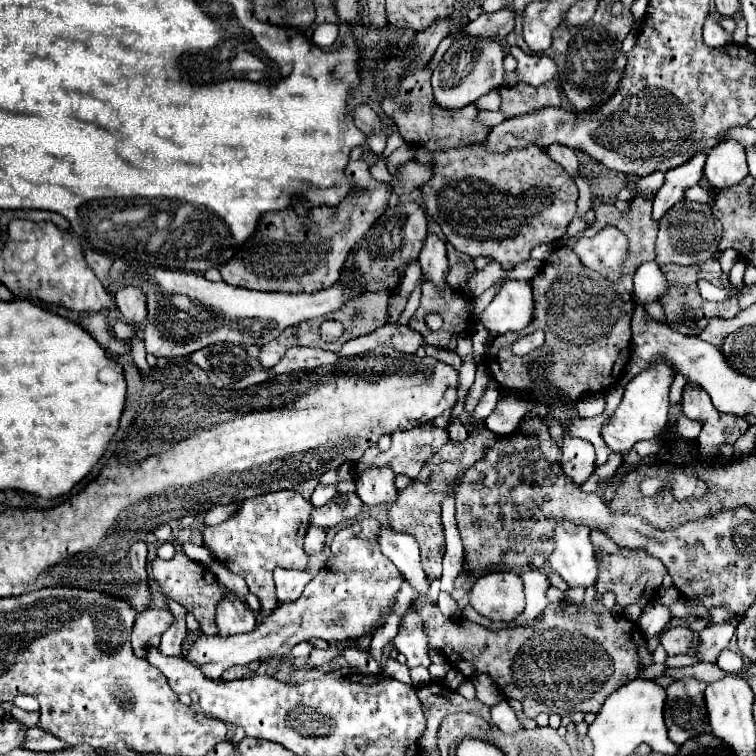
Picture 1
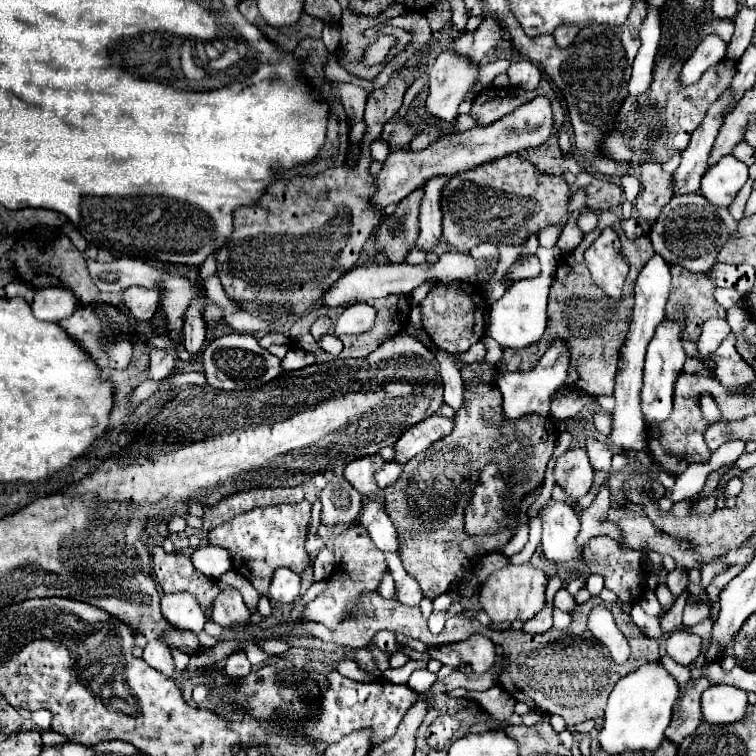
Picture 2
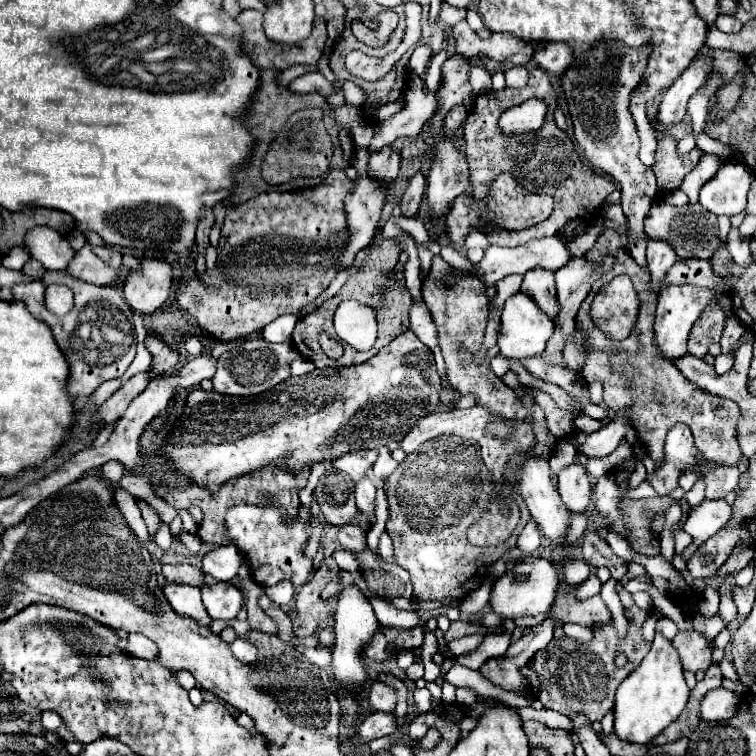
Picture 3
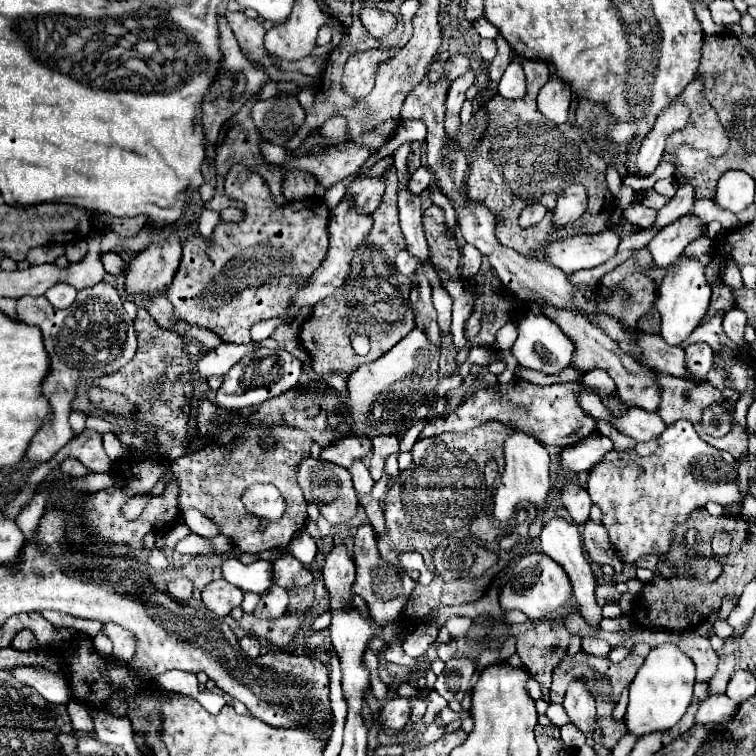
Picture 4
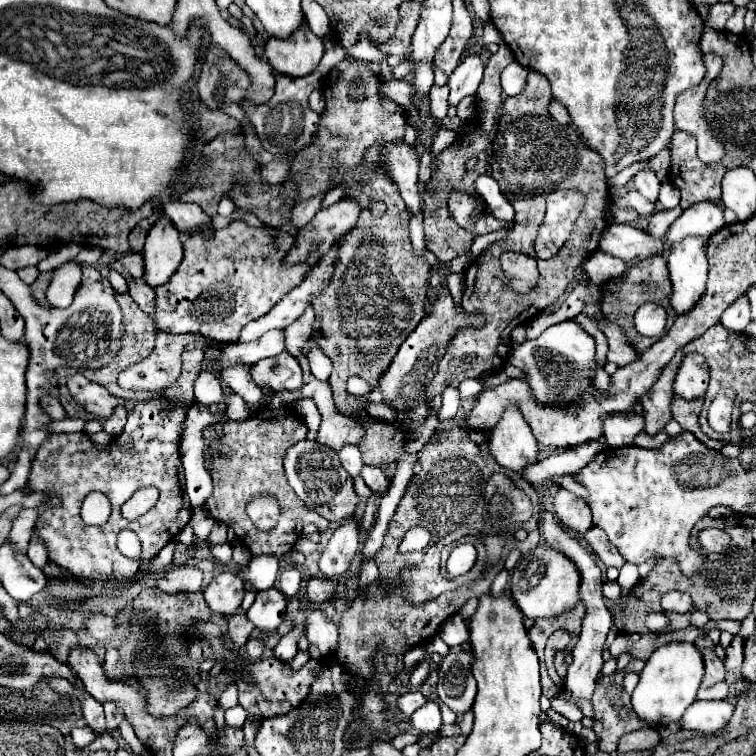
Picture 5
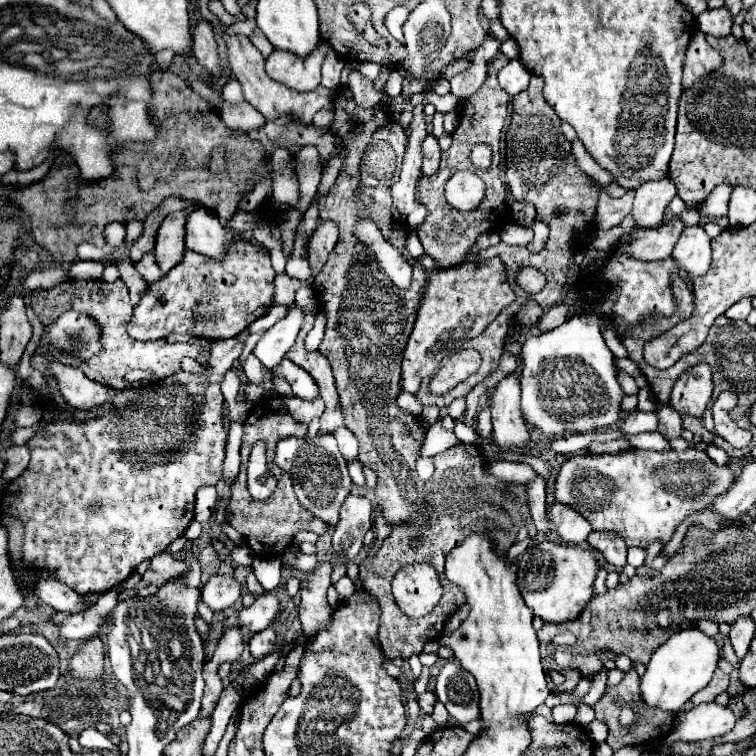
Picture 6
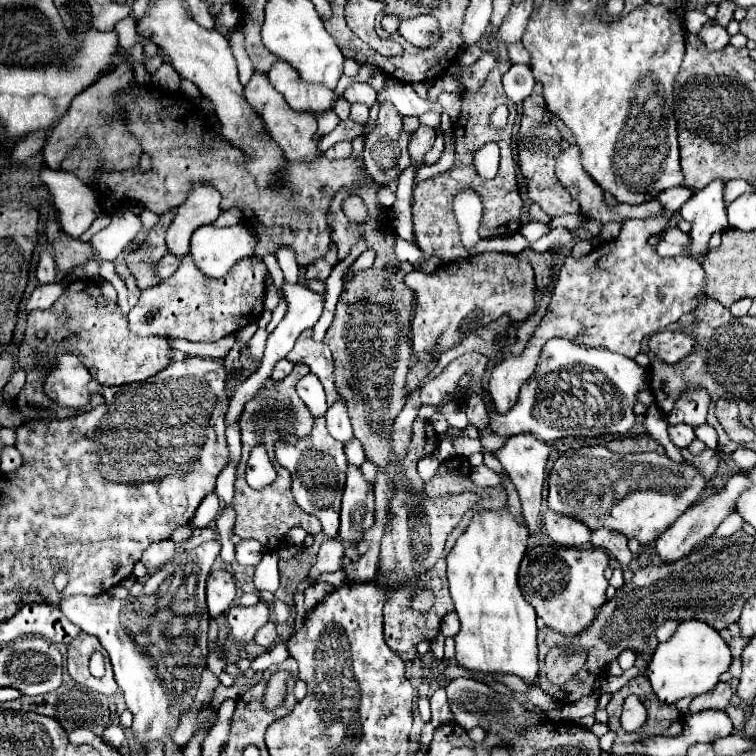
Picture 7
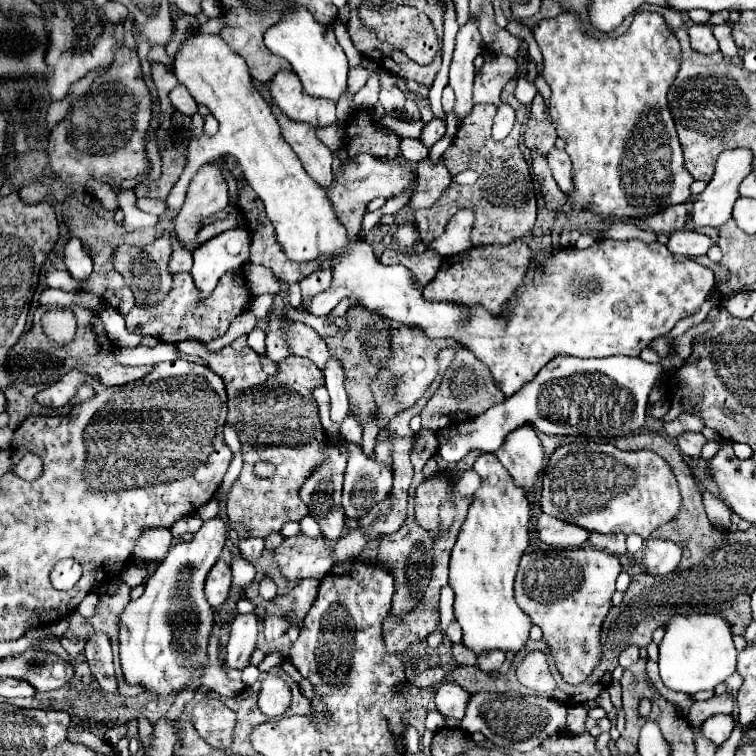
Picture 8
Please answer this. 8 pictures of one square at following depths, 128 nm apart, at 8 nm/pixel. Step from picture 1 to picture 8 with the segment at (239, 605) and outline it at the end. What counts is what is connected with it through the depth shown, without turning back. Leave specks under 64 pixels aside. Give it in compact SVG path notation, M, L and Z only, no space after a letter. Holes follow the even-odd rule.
M218 560L212 568L212 572L208 574L206 580L206 598L210 602L212 608L220 610L222 604L228 600L228 592L230 592L230 582L232 582L232 570L224 560Z

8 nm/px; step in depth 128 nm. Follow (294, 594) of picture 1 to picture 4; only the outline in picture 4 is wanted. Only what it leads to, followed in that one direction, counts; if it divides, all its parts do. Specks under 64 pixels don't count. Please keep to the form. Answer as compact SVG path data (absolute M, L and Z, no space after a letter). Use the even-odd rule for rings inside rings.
M272 584L268 588L268 592L262 594L262 600L258 604L258 608L254 610L254 614L258 618L280 618L288 608L288 592L286 588L280 588L276 584Z

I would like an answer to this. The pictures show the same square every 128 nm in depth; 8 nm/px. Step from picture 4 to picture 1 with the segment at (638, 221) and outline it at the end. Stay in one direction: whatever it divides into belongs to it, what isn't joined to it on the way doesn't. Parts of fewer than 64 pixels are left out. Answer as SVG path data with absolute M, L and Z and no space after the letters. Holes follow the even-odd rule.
M680 202L674 208L670 208L660 222L658 240L656 240L656 264L700 264L704 260L710 260L714 254L718 254L718 244L722 236L722 224L712 214L712 208L708 204L698 202Z

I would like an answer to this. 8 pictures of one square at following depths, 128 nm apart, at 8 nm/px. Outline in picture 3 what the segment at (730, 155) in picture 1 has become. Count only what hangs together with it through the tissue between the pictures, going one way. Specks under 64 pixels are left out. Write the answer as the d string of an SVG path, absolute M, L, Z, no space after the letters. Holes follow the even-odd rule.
M726 160L702 186L700 204L716 216L734 216L746 208L746 196L754 174L740 160Z

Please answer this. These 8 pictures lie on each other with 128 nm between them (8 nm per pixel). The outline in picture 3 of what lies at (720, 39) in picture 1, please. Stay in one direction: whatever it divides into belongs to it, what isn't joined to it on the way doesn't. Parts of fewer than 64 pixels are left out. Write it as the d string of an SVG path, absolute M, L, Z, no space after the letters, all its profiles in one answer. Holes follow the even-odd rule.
M698 54L692 64L676 78L676 82L668 88L658 108L658 118L664 126L672 122L680 122L686 112L686 102L692 94L706 82L708 72L712 70L712 56Z

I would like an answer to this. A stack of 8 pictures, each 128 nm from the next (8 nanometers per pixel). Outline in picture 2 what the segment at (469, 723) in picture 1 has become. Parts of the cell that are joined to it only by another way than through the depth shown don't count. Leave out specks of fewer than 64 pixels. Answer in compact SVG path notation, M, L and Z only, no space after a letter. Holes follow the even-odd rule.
M440 716L436 718L428 728L428 744L432 746L446 746L450 742L450 736L460 728L460 720L454 716Z

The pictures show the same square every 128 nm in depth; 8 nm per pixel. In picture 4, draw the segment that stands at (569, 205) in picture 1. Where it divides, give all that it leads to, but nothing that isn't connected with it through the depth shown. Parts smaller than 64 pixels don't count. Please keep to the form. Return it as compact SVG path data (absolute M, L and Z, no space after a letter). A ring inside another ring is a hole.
M530 204L530 206L526 206L526 208L520 212L518 224L520 224L522 228L530 228L530 226L538 224L538 222L546 216L548 210L550 210L550 208L542 206L542 204ZM540 304L540 312L550 318L552 322L556 322L560 326L560 330L572 340L574 344L574 356L572 356L572 368L576 368L578 372L588 372L594 368L602 368L610 374L610 378L616 382L616 390L618 396L632 404L632 406L640 406L648 412L656 412L656 404L660 404L660 392L656 392L656 384L652 384L652 372L648 372L648 368L644 368L642 364L638 364L632 356L626 356L618 342L614 342L608 334L604 334L598 326L594 326L584 310L578 308L558 308L558 306L550 306L550 304Z

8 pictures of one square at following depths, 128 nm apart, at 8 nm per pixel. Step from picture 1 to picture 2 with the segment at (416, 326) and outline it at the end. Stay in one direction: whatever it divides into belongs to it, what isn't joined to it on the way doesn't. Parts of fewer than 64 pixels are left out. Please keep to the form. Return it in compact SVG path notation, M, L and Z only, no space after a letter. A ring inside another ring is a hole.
M436 284L422 300L420 308L422 324L430 334L432 342L450 354L466 352L484 336L486 302L482 292L474 284Z

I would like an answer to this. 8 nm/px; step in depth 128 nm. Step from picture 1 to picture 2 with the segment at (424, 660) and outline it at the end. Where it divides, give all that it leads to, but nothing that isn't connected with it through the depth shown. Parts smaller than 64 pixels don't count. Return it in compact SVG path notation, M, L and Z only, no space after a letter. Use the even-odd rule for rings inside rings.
M408 660L402 668L390 668L384 672L384 678L386 680L392 680L392 682L400 682L400 684L406 684L410 674L416 670L416 668L422 668L426 666L424 660Z

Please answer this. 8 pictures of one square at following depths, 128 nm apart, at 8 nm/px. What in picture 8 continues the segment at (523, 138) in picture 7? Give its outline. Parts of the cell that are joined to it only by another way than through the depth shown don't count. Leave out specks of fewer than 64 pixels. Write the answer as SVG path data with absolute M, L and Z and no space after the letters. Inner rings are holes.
M540 94L534 96L530 104L530 118L526 122L526 132L524 132L524 144L528 150L536 150L542 156L546 156L556 142L556 130L550 122L550 118L544 114L544 100Z

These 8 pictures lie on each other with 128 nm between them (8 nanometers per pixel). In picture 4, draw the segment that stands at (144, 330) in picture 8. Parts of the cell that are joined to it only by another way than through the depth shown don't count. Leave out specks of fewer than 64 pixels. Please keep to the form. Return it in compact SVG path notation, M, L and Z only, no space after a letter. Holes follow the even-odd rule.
M236 164L230 168L224 190L230 198L238 198L244 202L244 220L218 224L210 236L212 240L204 240L200 234L190 236L182 246L182 260L170 288L166 290L166 296L174 304L176 318L210 328L220 336L222 342L248 344L252 340L252 324L266 318L290 318L288 308L296 292L306 286L308 276L312 276L312 272L326 258L330 210L318 196L278 206L272 200L270 188L260 178L260 174L250 172L244 164Z

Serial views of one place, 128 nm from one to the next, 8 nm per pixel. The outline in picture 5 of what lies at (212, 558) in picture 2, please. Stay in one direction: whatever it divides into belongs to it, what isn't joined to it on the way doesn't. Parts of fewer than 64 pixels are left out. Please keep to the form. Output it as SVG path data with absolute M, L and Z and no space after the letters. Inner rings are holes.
M254 556L246 568L240 568L238 574L254 590L268 590L278 578L278 560L274 556Z

